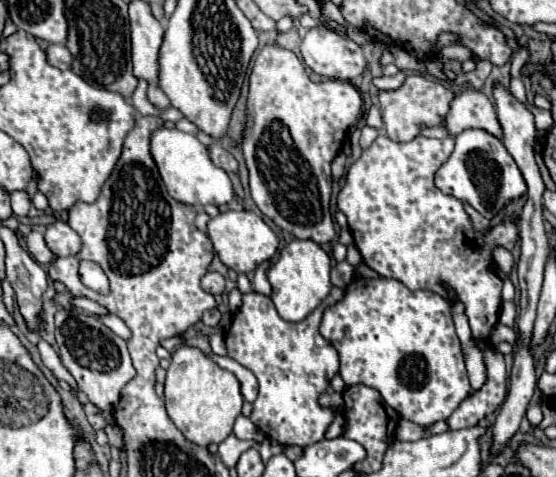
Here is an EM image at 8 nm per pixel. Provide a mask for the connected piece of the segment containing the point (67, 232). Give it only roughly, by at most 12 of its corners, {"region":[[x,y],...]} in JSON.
{"region":[[58,220],[44,240],[54,256],[76,254],[80,236]]}

